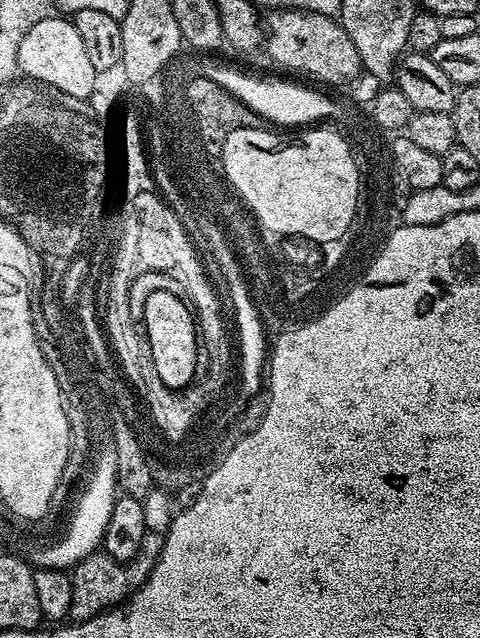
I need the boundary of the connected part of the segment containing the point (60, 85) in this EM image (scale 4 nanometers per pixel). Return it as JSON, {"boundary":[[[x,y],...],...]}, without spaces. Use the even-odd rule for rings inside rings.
{"boundary":[[[64,16],[42,19],[26,32],[22,42],[18,44],[17,64],[19,73],[25,79],[45,87],[53,86],[54,89],[80,100],[87,100],[98,81],[98,71],[94,64],[90,64],[86,47],[78,37],[75,21]]]}

